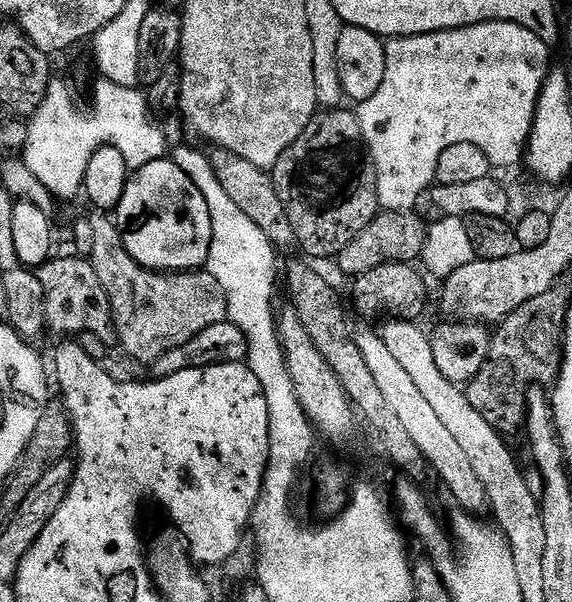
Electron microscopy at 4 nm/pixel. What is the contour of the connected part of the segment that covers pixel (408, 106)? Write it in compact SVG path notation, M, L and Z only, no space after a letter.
M488 21L478 25L468 25L462 29L448 29L442 33L428 33L418 37L394 37L385 41L385 54L387 55L387 71L383 71L383 83L379 83L379 91L371 95L371 99L360 102L356 106L357 122L363 131L365 147L377 172L377 204L382 210L391 213L408 213L416 210L417 200L426 196L427 190L434 184L437 175L437 160L447 147L455 143L475 143L483 155L487 155L490 166L503 168L512 164L521 165L525 147L529 143L529 136L533 130L533 120L537 110L537 100L546 76L551 71L549 65L550 46L542 37L527 31L527 27L519 27L515 23L506 21Z

